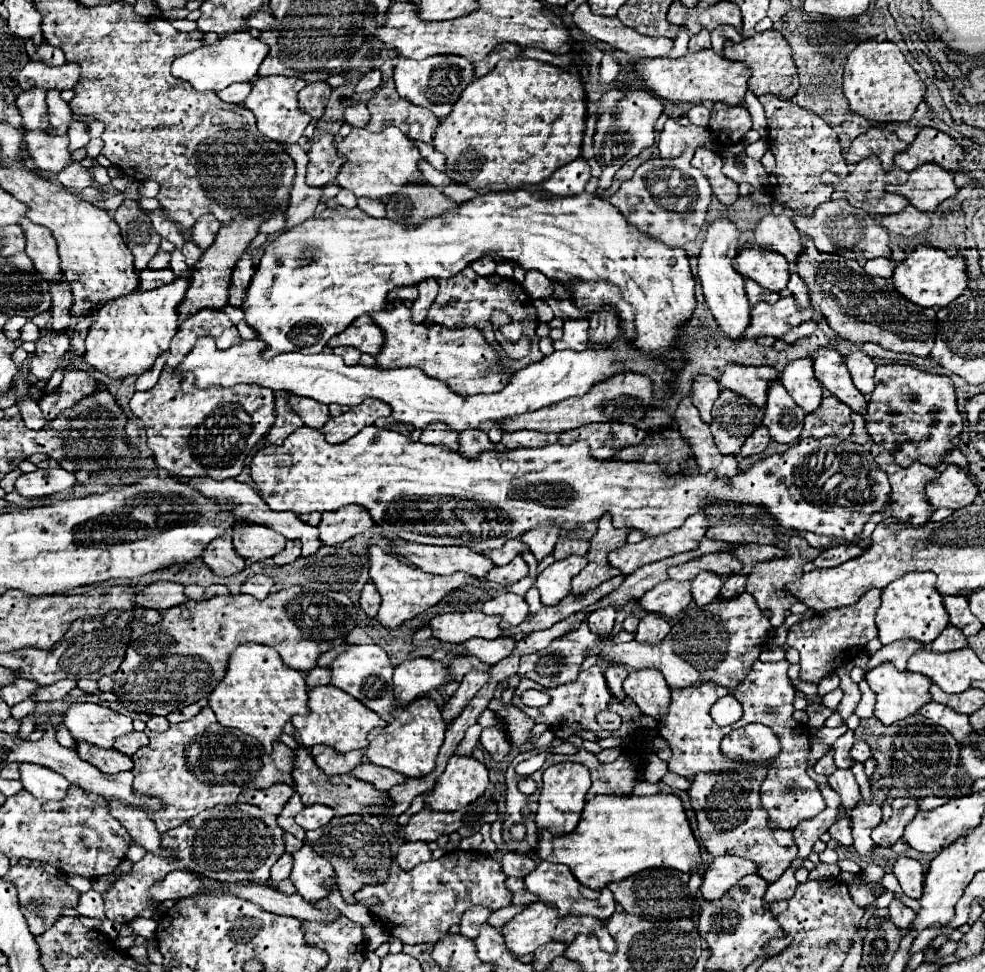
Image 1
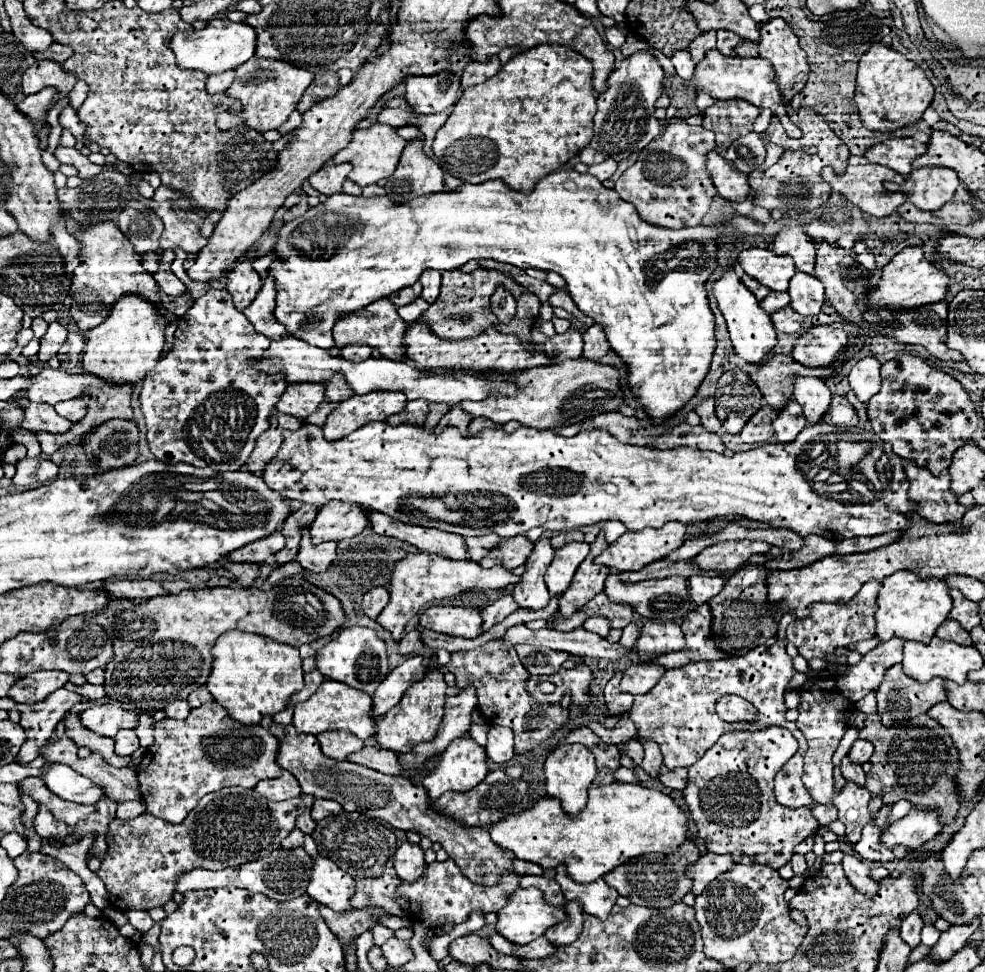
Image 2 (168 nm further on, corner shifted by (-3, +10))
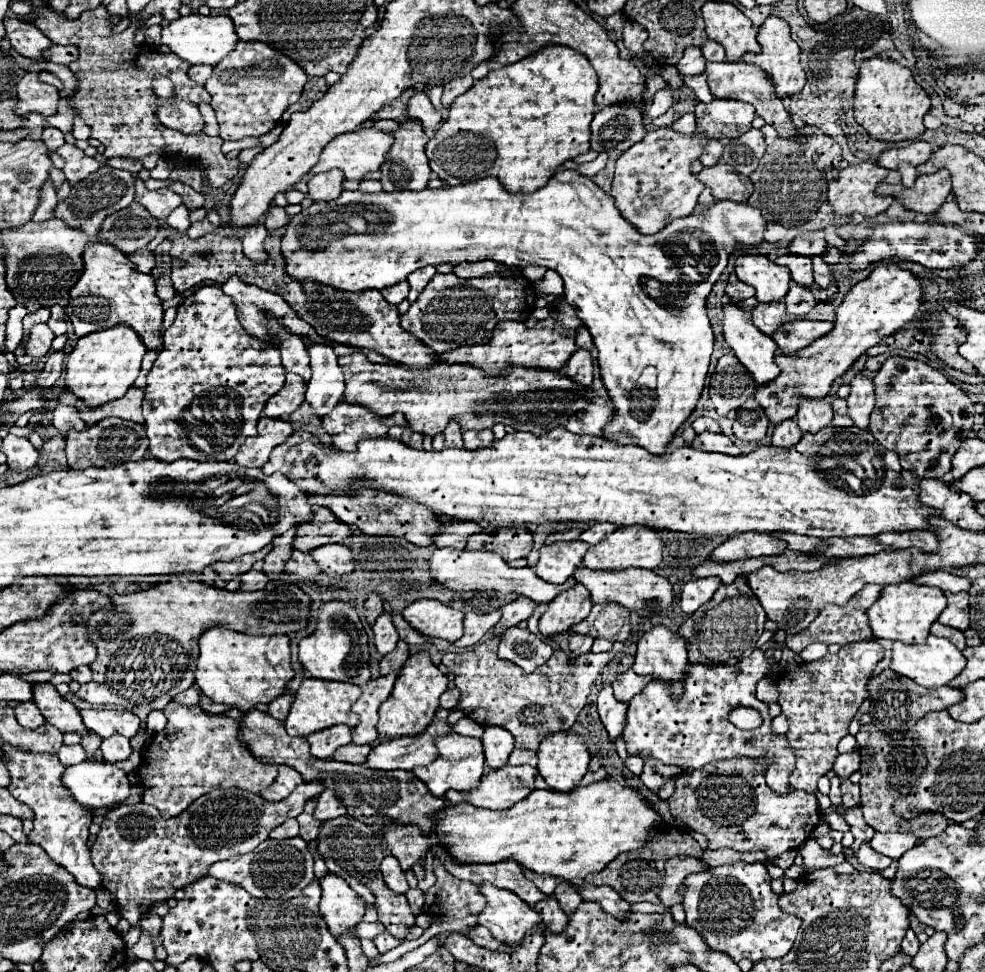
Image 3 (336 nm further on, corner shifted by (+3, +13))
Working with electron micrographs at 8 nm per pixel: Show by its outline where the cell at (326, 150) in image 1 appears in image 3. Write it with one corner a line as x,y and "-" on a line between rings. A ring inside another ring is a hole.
329,170
329,172
317,174
307,182
307,186
309,186
307,196
313,202
319,202
319,200
331,202
331,200
341,196
341,192
343,192
341,184
343,184
343,172
341,170

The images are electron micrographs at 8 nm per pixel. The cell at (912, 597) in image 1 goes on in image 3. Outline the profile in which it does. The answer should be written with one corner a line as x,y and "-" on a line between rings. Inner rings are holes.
909,580
903,584
883,586
879,600
869,608
867,616
869,616
869,626
875,638
899,640
903,644
923,644
929,636
931,624
939,618
945,606
947,606
947,598
939,588
919,586

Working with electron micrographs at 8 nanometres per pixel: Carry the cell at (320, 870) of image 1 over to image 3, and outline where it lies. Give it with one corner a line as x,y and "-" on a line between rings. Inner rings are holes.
327,874
319,880
323,896
319,910
329,926
329,932
339,936
357,936
357,924
363,922
365,916
365,900
351,890
351,886
337,874

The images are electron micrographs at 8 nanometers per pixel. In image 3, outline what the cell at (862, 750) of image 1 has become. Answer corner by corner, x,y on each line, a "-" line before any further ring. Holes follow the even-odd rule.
853,750
849,754
839,754
837,760
835,760
835,766
833,766
835,774
841,778
841,780
847,780
853,772
859,770
859,752

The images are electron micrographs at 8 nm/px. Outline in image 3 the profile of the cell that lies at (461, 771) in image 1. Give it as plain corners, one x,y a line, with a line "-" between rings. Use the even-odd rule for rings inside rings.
447,734
437,738
435,742
437,746
437,758
435,762
431,762
429,766
417,766
413,770
413,774
425,782
429,786
429,792
443,798
447,790
459,790
459,792
467,792
473,786
477,786
477,782
483,776
483,768
485,768
485,758
483,758
483,744
477,738
467,738
461,734

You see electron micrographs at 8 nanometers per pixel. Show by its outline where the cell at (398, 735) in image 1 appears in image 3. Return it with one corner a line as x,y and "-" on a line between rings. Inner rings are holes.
427,652
411,654
403,664
401,674
397,676
391,698
385,700
383,706
379,708
379,722
377,722
379,734
387,738
401,738
425,732
425,728
435,718
435,712
439,708
439,696
447,690
447,684
449,684
447,676
431,662

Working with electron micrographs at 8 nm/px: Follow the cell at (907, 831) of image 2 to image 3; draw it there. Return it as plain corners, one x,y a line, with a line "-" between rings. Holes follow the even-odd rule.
877,832
869,844
875,852
879,852
883,856
889,856
893,860
899,860
907,850
911,850
917,844
917,838
913,834

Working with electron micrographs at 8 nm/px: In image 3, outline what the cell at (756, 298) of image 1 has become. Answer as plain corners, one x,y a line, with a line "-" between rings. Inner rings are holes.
731,280
731,282
727,284
727,288
725,288
725,294
727,294
733,302
737,302
737,300
745,300
745,298
755,296
755,290
751,290
751,286
747,286
747,284
739,282
739,280

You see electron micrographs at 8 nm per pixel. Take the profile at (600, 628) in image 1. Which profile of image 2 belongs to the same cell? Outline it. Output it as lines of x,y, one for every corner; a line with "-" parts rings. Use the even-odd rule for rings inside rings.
589,617
585,623
583,623
583,627
587,629
587,631
593,631
593,633
597,633
597,635
601,635
601,637
607,637
607,633
609,633
609,629
611,629
611,625
609,625
609,621
605,619
605,617

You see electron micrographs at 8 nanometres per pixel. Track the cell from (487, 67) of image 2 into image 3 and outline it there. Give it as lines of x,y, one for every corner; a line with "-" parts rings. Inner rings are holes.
465,76
465,78
459,78
459,80
451,80
451,82
447,82
447,84
443,86
443,98
441,98
443,106
449,108
457,96
465,94
465,92
473,86
473,82
475,82
475,80
473,80
471,76

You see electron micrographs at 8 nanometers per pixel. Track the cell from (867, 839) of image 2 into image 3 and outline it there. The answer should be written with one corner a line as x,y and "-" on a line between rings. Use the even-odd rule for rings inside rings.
867,842
859,848
857,860
859,860
865,868
871,868
871,870
885,870
885,868
891,864
891,858
885,858
885,856
873,852
873,848
871,848

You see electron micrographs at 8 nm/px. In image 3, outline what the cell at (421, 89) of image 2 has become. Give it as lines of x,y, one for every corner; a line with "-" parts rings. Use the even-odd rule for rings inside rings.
417,92
417,94
409,100
407,114
419,118
421,124
423,124
423,128
433,128
433,126
437,126
437,124
443,120
443,116
435,110
435,106
431,104
431,100
427,98
425,92

